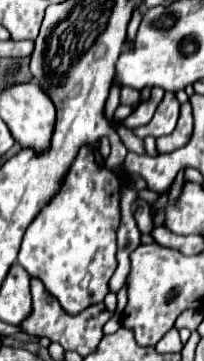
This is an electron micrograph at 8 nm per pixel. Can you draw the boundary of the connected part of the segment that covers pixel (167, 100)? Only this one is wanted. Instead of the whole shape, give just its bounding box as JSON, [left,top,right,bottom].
[133,92,179,138]

